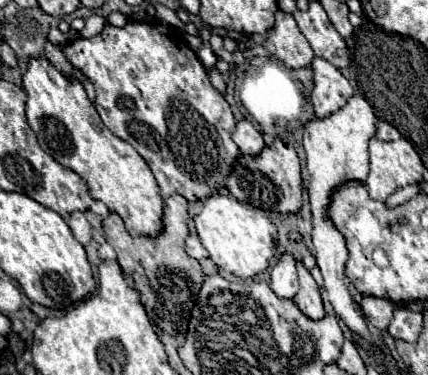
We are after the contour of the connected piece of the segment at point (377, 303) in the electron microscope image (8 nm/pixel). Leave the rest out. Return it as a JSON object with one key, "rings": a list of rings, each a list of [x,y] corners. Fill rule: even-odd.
{"rings":[[[364,296],[362,298],[362,312],[366,316],[366,320],[376,326],[378,330],[386,330],[390,320],[392,320],[392,312],[394,312],[394,304],[384,300],[384,298],[374,298],[374,296]]]}

